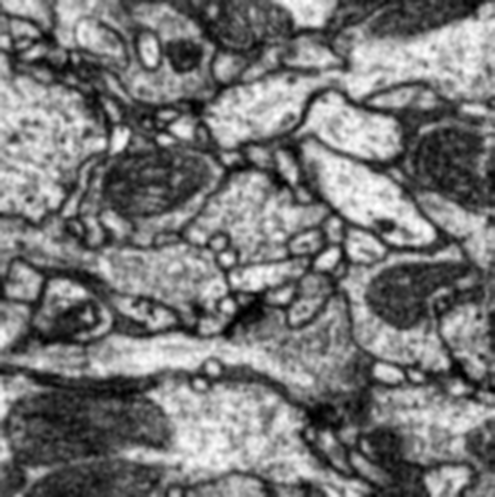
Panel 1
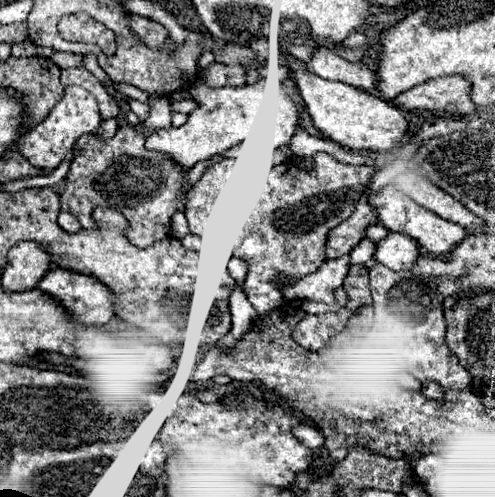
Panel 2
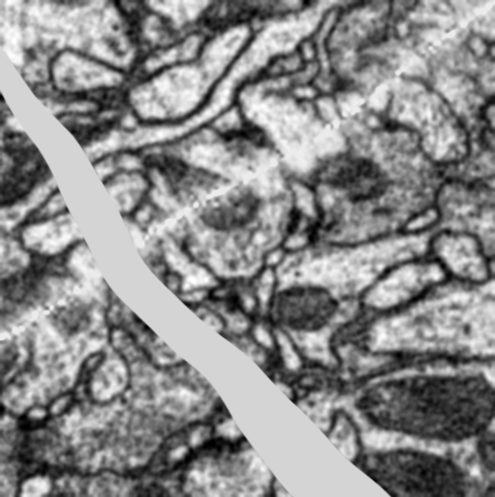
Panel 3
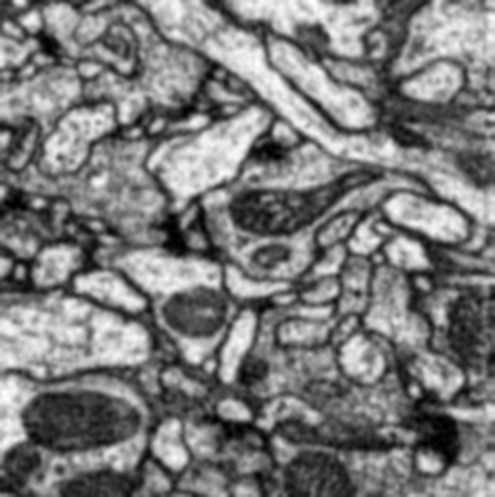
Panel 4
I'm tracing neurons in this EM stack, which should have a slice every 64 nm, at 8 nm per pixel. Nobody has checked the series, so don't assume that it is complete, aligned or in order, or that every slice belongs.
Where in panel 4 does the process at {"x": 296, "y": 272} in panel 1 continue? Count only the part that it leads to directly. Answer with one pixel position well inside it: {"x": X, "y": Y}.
{"x": 331, "y": 263}

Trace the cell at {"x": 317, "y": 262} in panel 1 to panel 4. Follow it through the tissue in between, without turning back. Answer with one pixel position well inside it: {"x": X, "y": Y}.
{"x": 364, "y": 241}

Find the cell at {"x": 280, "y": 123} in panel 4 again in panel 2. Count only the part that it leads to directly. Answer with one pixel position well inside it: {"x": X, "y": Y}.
{"x": 303, "y": 145}

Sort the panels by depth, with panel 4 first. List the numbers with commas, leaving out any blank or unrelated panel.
4, 3, 2, 1

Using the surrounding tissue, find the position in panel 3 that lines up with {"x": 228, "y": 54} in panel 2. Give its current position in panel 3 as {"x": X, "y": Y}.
{"x": 286, "y": 36}

